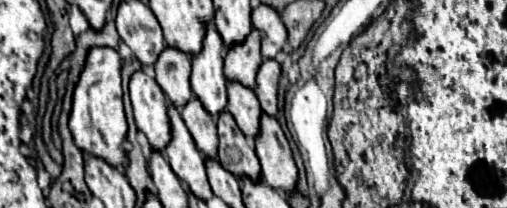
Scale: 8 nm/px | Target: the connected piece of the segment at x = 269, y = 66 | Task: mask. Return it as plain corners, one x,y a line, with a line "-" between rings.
264,60
258,70
258,90
256,96
260,100
262,110
268,116
278,114
278,80
280,80
280,64
276,60

